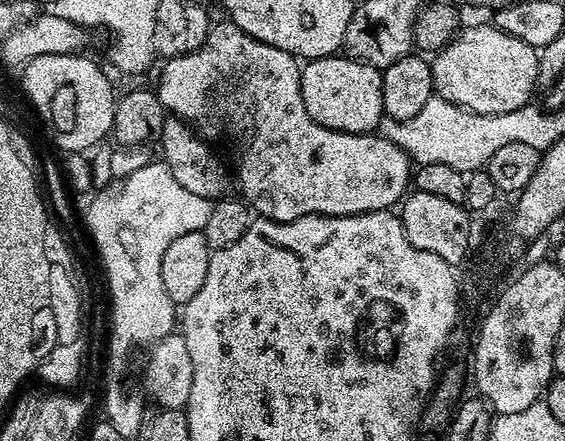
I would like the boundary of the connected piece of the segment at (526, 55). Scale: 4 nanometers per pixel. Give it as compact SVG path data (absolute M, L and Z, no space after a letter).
M492 23L462 27L447 47L432 57L436 95L475 114L507 114L530 103L537 88L538 49L511 38Z

